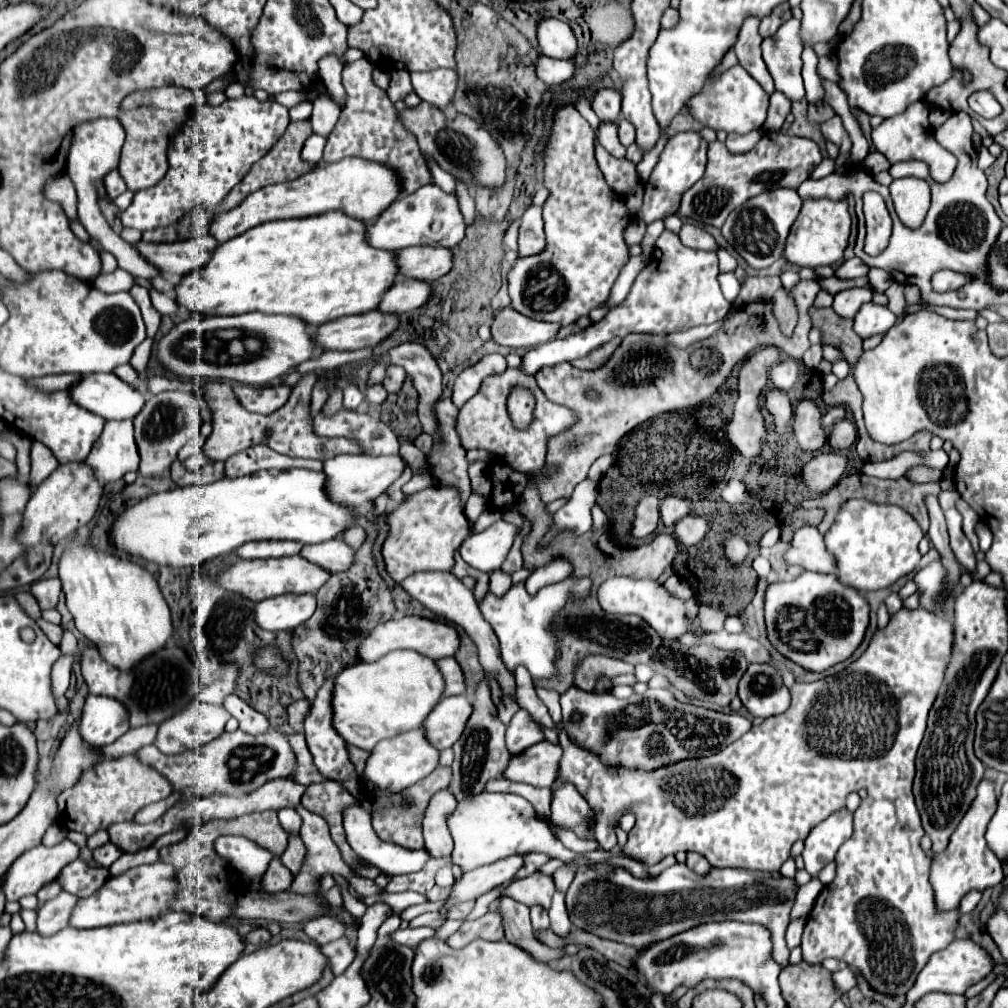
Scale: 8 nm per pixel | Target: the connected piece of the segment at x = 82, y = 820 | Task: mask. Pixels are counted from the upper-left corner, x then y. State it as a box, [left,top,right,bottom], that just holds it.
[58,755,172,835]

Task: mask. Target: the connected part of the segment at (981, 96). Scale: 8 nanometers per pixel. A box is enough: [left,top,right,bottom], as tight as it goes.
[968,91,1002,117]

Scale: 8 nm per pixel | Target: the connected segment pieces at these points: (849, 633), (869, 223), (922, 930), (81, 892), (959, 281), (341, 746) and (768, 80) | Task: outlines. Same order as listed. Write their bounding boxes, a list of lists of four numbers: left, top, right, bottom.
[[766,571,870,671],[864,195,892,255],[560,609,958,995],[58,857,110,897],[932,271,966,293],[304,673,357,780],[736,15,774,95]]

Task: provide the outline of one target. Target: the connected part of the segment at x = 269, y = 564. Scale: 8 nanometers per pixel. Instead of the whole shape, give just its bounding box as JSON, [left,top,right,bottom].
[218,555,330,601]

